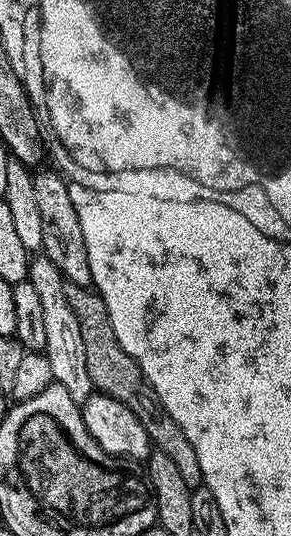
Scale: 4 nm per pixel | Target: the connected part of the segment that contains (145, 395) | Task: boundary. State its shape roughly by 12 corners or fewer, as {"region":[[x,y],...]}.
{"region":[[91,286],[64,288],[94,389],[121,400],[181,472],[203,481],[197,452],[137,360],[117,344]]}

